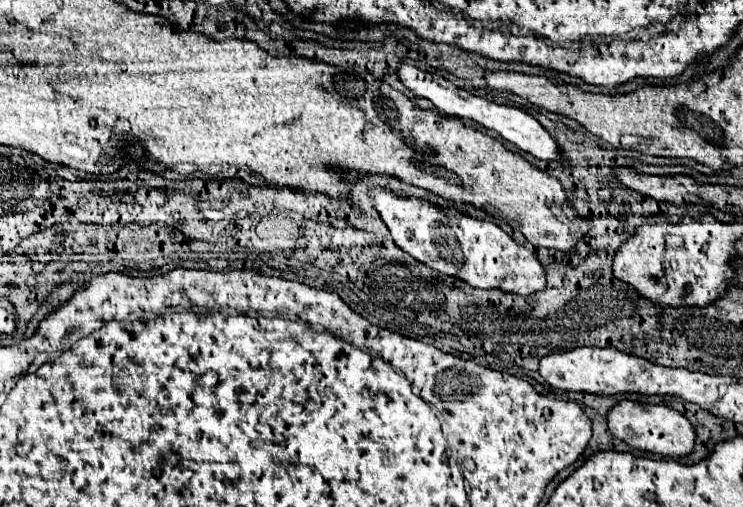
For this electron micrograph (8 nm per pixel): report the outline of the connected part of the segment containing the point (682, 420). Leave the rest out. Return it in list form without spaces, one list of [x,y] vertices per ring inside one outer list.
[[[622,399],[608,411],[606,423],[608,423],[608,431],[616,439],[628,443],[634,449],[642,449],[648,453],[656,453],[664,457],[680,457],[680,455],[688,455],[694,447],[692,425],[688,425],[688,419],[682,413],[666,405],[652,405],[640,401],[634,403],[630,399]]]

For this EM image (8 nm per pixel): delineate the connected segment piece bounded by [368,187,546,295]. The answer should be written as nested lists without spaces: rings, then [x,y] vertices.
[[[384,187],[368,189],[368,197],[388,227],[394,243],[430,269],[458,277],[480,289],[496,287],[518,295],[530,295],[544,289],[544,267],[536,255],[512,241],[496,223],[468,217],[454,207],[440,209],[418,197],[400,197]]]

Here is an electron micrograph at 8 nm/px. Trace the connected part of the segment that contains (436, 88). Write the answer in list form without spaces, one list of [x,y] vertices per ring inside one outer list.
[[[400,65],[398,71],[396,71],[396,75],[398,75],[398,79],[402,81],[404,87],[408,87],[414,95],[424,97],[424,99],[428,99],[430,103],[434,103],[434,107],[436,107],[438,111],[442,111],[444,115],[456,117],[456,119],[462,119],[462,121],[474,121],[474,123],[486,127],[488,131],[496,133],[498,137],[506,139],[508,143],[516,145],[518,149],[522,149],[522,151],[526,151],[526,153],[538,157],[538,159],[546,159],[546,161],[550,161],[550,159],[560,159],[560,161],[564,161],[564,157],[558,153],[556,141],[548,135],[548,131],[546,131],[532,115],[524,113],[522,109],[498,105],[498,103],[494,103],[494,101],[476,97],[476,95],[472,95],[470,91],[464,91],[464,89],[452,85],[452,83],[446,81],[444,77],[426,73],[426,71],[422,71],[422,69],[418,69],[418,67],[412,67],[412,65]]]

